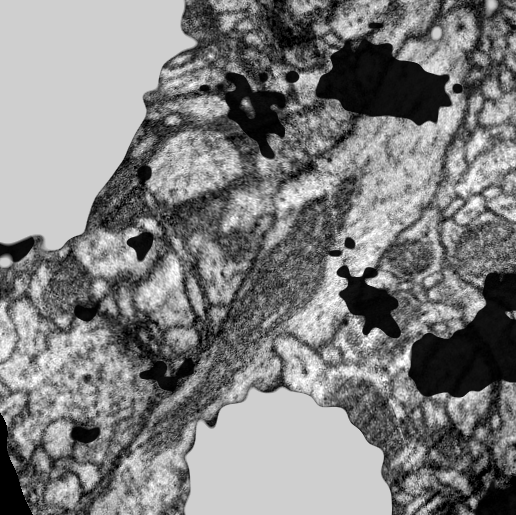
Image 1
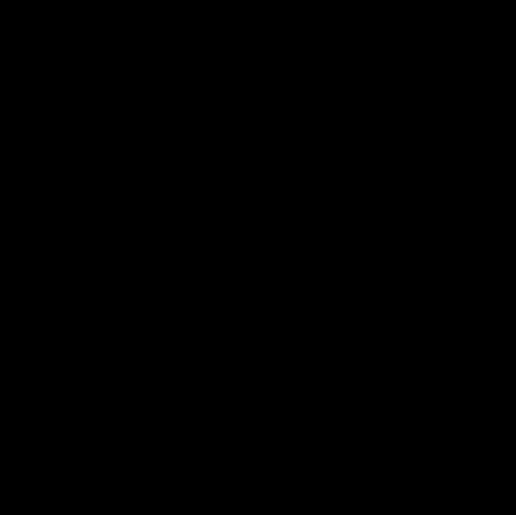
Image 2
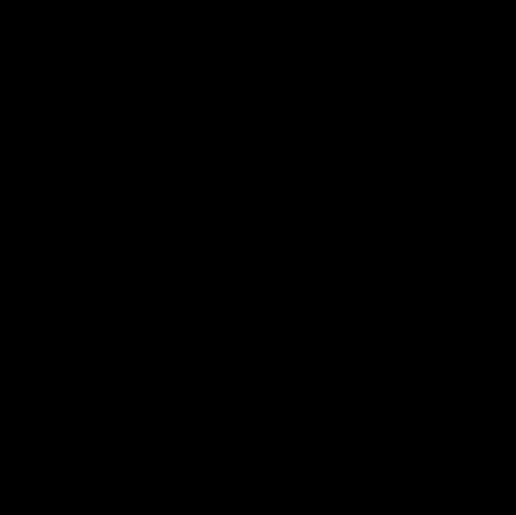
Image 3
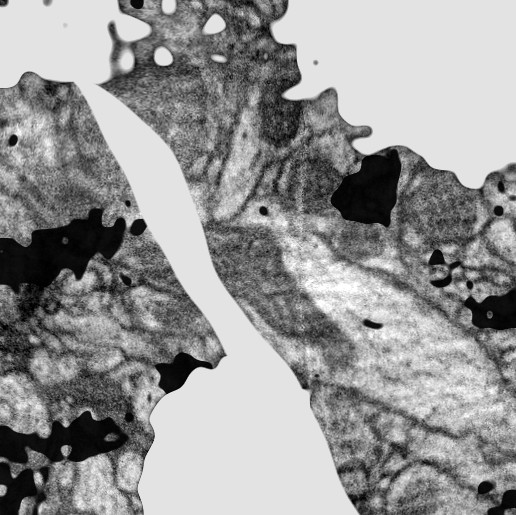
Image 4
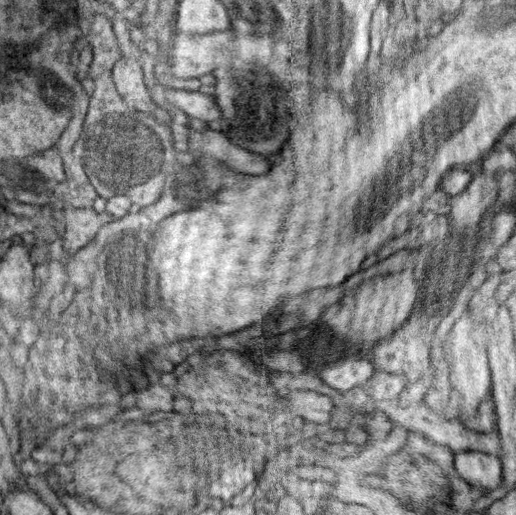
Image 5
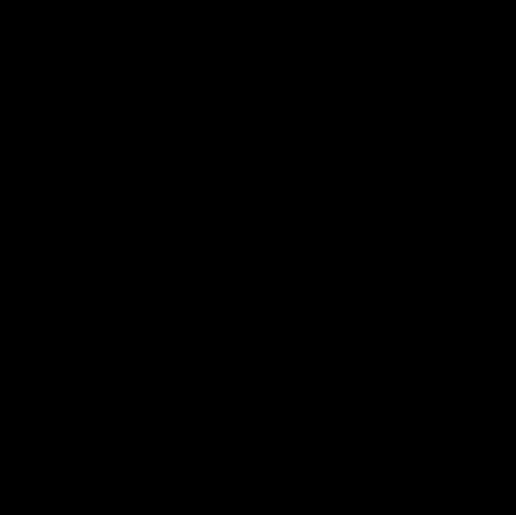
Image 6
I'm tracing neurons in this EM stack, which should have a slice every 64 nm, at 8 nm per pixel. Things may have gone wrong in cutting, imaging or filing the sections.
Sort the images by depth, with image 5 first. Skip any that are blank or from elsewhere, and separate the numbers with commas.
5, 1, 4

